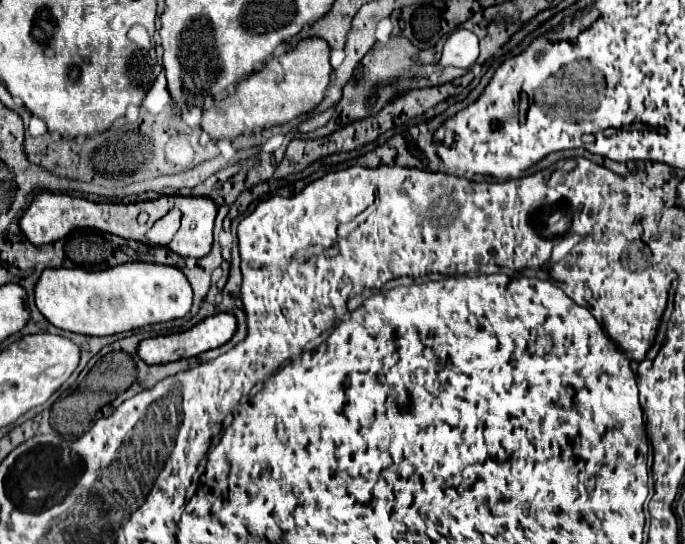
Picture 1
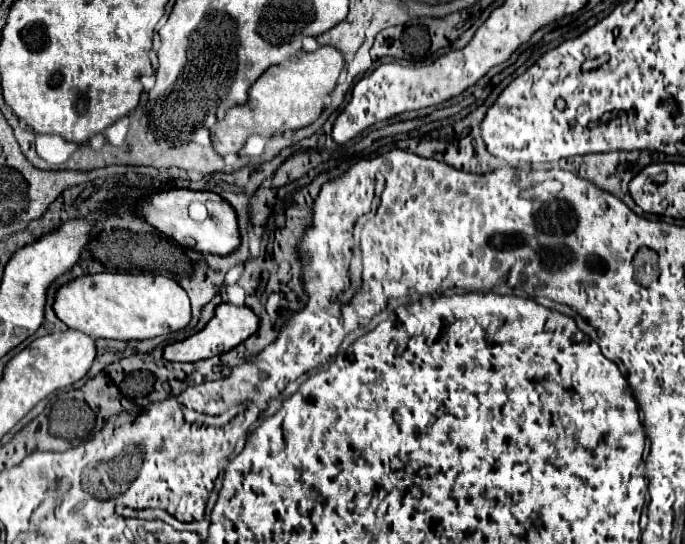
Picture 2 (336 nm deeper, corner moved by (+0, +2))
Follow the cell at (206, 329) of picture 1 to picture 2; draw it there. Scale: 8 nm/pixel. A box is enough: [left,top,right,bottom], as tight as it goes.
[164,302,260,362]

